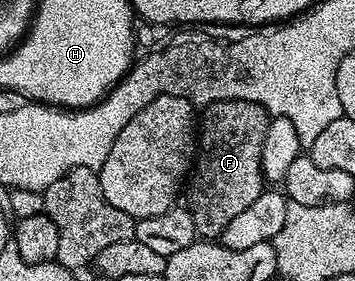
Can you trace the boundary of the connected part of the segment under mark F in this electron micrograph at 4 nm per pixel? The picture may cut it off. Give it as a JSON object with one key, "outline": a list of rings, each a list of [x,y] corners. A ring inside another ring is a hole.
{"outline":[[[218,101],[202,110],[197,121],[198,152],[185,185],[185,207],[193,215],[193,227],[200,238],[222,238],[229,222],[265,192],[261,146],[268,120],[265,107],[248,101]]]}

